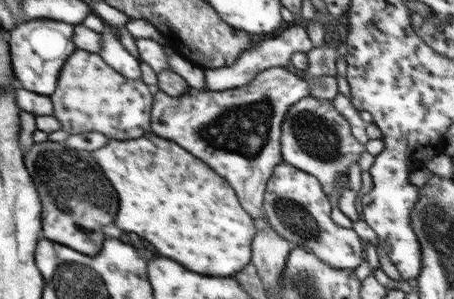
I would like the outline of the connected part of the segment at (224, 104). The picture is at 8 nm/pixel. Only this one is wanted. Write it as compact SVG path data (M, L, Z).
M327 42L327 44L331 45L331 47L314 47L307 53L309 65L305 71L307 73L306 78L299 77L299 73L292 73L291 69L286 67L277 67L260 71L249 85L235 89L203 92L193 88L189 89L187 94L183 94L181 98L171 98L167 93L159 91L153 97L150 131L155 135L163 137L165 140L173 141L175 139L175 143L179 143L191 155L195 155L201 161L205 161L217 175L227 179L227 183L235 189L243 209L253 219L261 219L264 213L263 202L267 182L275 166L283 162L280 145L281 123L285 118L285 114L287 114L287 110L295 105L297 101L301 101L301 99L310 95L307 79L311 77L337 76L335 68L335 61L338 58L337 46L334 46L333 42Z

